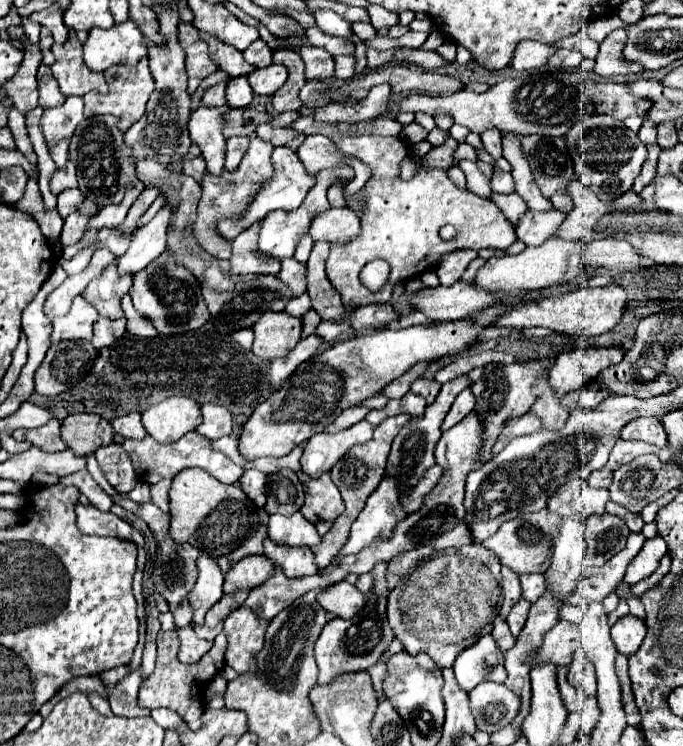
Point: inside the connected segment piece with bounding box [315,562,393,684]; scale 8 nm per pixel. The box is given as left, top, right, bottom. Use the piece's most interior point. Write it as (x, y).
(356, 644)

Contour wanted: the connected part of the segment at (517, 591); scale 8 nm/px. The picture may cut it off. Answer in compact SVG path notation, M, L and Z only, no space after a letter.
M507 566L501 568L501 588L503 588L503 604L499 610L501 618L507 618L511 606L519 602L521 598L521 586L519 586L519 576L511 572Z

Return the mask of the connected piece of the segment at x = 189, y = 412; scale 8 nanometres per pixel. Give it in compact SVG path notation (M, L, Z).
M171 396L147 408L141 416L149 436L161 444L171 444L199 426L201 408L193 398Z

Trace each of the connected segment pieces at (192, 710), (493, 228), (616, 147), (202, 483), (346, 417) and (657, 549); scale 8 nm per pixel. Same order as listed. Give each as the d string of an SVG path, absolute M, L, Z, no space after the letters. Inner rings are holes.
M165 612L161 614L161 630L157 634L157 662L153 674L143 680L143 686L139 688L139 706L155 710L155 708L171 708L175 710L191 730L201 728L201 714L203 714L203 690L209 684L213 676L221 672L225 666L225 650L227 650L227 638L225 634L219 634L213 642L213 648L197 662L197 664L181 664L177 660L177 648L179 648L179 638L175 634L175 622L173 614Z
M345 136L341 140L335 140L335 146L345 156L361 158L361 162L365 162L373 170L373 176L363 186L363 190L347 198L351 206L355 206L361 198L365 198L367 202L365 208L355 208L361 218L361 234L347 244L331 244L331 252L327 258L327 276L331 284L341 292L343 302L355 306L387 302L397 282L405 282L411 276L421 274L423 270L435 268L439 258L447 252L461 248L505 250L517 240L515 226L507 220L507 216L497 208L493 200L479 198L469 190L459 190L449 180L445 170L431 170L421 166L413 180L401 180L401 162L409 156L407 146L401 138ZM445 224L453 224L457 228L457 238L443 240L439 236L439 228ZM375 258L381 258L391 266L389 278L379 292L367 290L359 280L361 268Z
M603 114L577 122L565 136L565 142L573 156L575 174L579 182L585 188L593 190L605 202L611 202L625 194L627 190L631 190L633 180L639 176L641 164L645 162L647 156L645 144L637 138L633 130L629 130L621 120Z
M187 468L171 480L169 490L169 534L175 542L189 542L211 558L239 548L259 526L253 502L237 484L223 484L201 468Z
M353 406L353 408L347 408L339 414L339 418L335 418L335 422L331 422L331 426L325 426L325 432L339 432L339 430L345 430L353 424L357 424L359 420L365 418L365 414L369 412L369 408L363 408L363 406Z
M655 536L651 540L645 542L645 546L641 548L641 552L637 554L637 574L639 574L639 580L651 576L657 566L659 566L659 560L667 554L667 544L661 536Z

